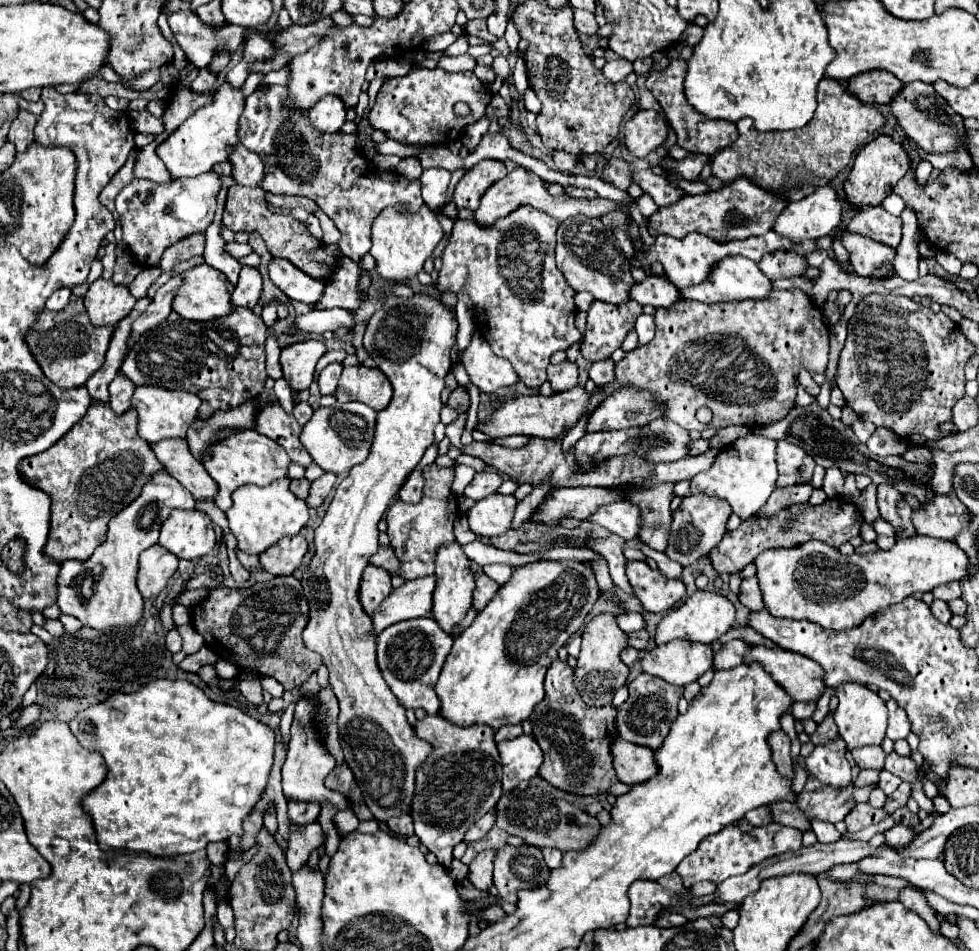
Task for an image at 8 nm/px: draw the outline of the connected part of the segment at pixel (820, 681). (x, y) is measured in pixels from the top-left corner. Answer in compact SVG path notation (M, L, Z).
M756 645L744 659L744 663L752 661L760 661L794 701L818 701L826 689L826 671L814 659L802 657L800 653Z

